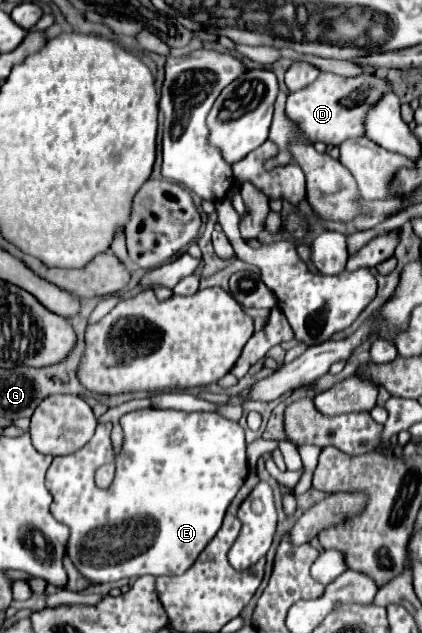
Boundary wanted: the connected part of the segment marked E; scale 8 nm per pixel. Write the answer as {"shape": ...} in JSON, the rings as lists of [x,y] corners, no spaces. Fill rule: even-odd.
{"shape":[[[144,408],[144,410],[136,410],[136,412],[130,412],[130,414],[124,414],[120,418],[120,426],[122,426],[122,432],[124,432],[124,440],[122,440],[122,448],[120,452],[114,452],[112,448],[112,424],[106,422],[106,424],[98,424],[96,428],[96,434],[92,436],[92,440],[80,448],[76,454],[68,454],[64,458],[54,458],[52,466],[48,468],[48,474],[46,474],[46,488],[50,490],[50,494],[54,496],[54,502],[52,502],[52,516],[66,524],[70,528],[70,538],[68,538],[68,544],[66,544],[66,554],[68,558],[72,560],[72,564],[76,566],[76,570],[88,578],[90,582],[94,584],[104,584],[104,582],[116,582],[116,580],[122,580],[122,578],[138,578],[138,576],[144,576],[144,574],[152,574],[152,576],[168,576],[168,574],[182,574],[186,572],[194,560],[198,558],[198,554],[206,548],[206,544],[216,536],[216,532],[220,530],[220,524],[222,524],[222,518],[226,514],[226,508],[230,506],[230,502],[234,500],[236,492],[240,490],[240,486],[244,484],[246,480],[246,474],[248,474],[248,458],[246,458],[246,442],[244,442],[244,428],[238,424],[238,422],[232,422],[224,416],[220,416],[218,412],[176,412],[176,410],[154,410],[154,408]],[[114,462],[116,464],[116,476],[110,484],[110,488],[98,488],[94,484],[94,472],[104,466],[104,464],[110,464]]]}

